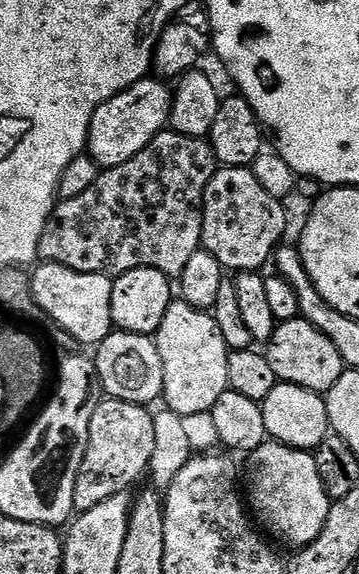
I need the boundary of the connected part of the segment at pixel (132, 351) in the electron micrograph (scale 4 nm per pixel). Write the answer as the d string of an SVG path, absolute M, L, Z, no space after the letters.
M113 331L95 350L94 362L100 388L111 400L125 401L145 407L151 401L159 402L164 392L164 372L158 347L151 336L143 337L137 333Z

